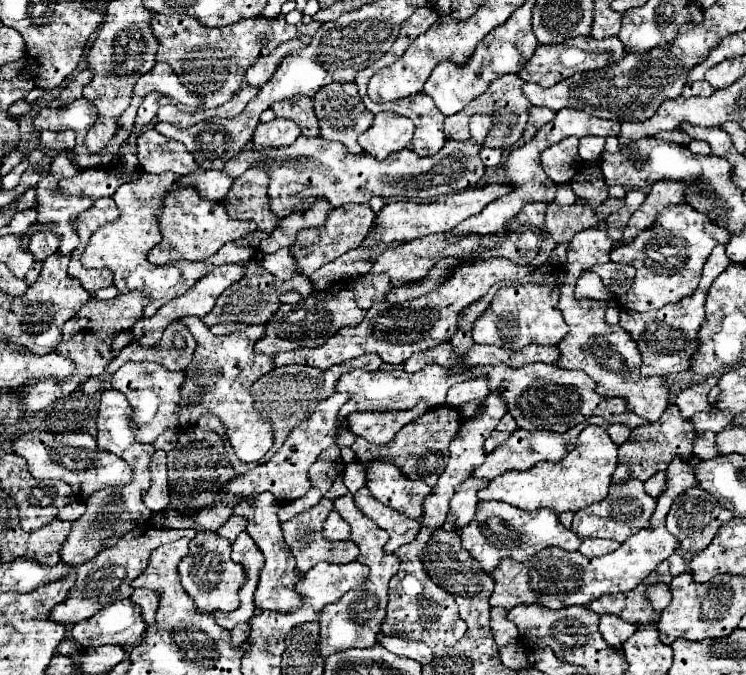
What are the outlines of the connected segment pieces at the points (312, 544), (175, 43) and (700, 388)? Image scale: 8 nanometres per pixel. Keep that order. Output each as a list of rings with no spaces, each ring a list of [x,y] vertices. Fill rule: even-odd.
[[[322,498],[314,508],[294,516],[292,520],[284,522],[282,524],[282,532],[284,532],[284,540],[290,548],[290,552],[294,554],[296,558],[296,572],[298,574],[306,574],[312,566],[316,566],[318,562],[344,562],[342,558],[348,558],[350,560],[356,560],[358,556],[358,546],[354,542],[328,542],[322,538],[320,534],[320,526],[324,522],[324,518],[328,516],[328,512],[334,508],[334,498]]]
[[[156,14],[156,18],[152,20],[152,28],[160,42],[156,60],[170,64],[178,74],[180,82],[190,90],[192,86],[202,86],[200,94],[206,94],[204,110],[210,110],[222,106],[240,90],[248,66],[252,66],[258,58],[270,54],[276,46],[292,38],[314,36],[316,30],[320,28],[320,22],[312,22],[312,24],[299,22],[291,25],[286,24],[284,20],[256,18],[256,20],[236,22],[226,28],[206,28],[200,26],[200,22],[196,22],[188,14],[172,14],[172,16]]]
[[[710,376],[708,380],[700,382],[700,384],[692,384],[690,388],[682,390],[676,398],[676,406],[680,408],[682,418],[690,420],[696,412],[708,412],[710,404],[708,404],[708,392],[718,384],[718,380],[714,376]]]

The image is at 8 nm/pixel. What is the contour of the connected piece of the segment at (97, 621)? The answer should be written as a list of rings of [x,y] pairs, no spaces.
[[[124,598],[100,608],[92,618],[88,618],[88,622],[74,624],[70,634],[82,648],[92,648],[104,644],[134,644],[144,630],[146,622],[140,606],[130,598]]]

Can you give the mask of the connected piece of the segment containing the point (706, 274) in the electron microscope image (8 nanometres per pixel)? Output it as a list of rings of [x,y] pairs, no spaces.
[[[724,246],[716,248],[716,250],[712,250],[708,262],[704,264],[702,280],[700,280],[696,292],[690,294],[688,298],[680,300],[678,304],[664,306],[660,310],[648,310],[648,312],[634,312],[634,310],[624,310],[624,308],[620,310],[620,326],[624,330],[628,330],[628,334],[632,336],[632,340],[636,340],[636,344],[642,352],[640,372],[644,376],[666,376],[666,374],[688,370],[692,356],[700,346],[698,332],[706,320],[704,318],[704,304],[708,298],[708,290],[710,290],[712,282],[716,280],[716,276],[728,264],[730,264],[730,258],[724,254]]]

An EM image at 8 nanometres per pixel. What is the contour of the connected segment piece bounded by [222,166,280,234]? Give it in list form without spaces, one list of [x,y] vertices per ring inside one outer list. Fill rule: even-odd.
[[[252,166],[234,180],[232,194],[228,194],[228,198],[222,202],[232,218],[254,220],[266,234],[270,234],[280,222],[280,218],[270,210],[268,182],[268,170],[262,166]]]

